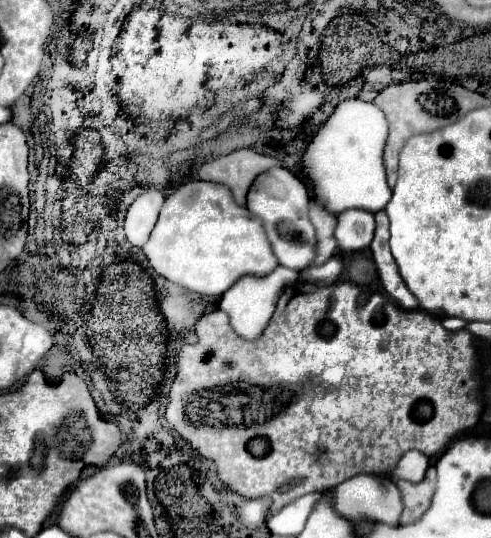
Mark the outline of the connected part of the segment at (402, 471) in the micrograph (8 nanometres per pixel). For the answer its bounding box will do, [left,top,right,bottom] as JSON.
[391,451,429,483]

